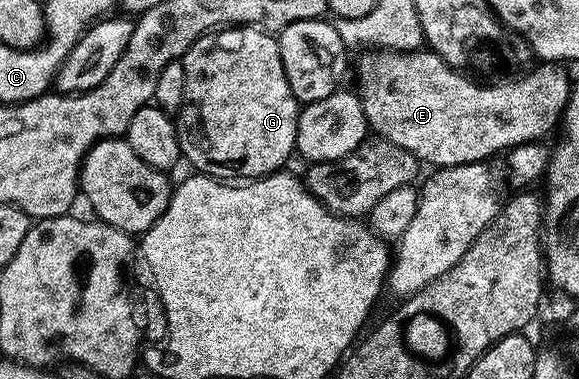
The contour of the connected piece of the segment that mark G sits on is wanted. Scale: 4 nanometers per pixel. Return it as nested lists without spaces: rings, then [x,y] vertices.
[[[235,24],[230,28],[219,28],[208,32],[197,39],[181,59],[185,68],[185,102],[181,111],[183,126],[179,136],[179,148],[184,159],[187,158],[195,165],[194,169],[200,174],[207,174],[210,178],[220,180],[254,180],[264,174],[274,174],[282,171],[290,154],[296,153],[295,137],[297,136],[297,120],[301,103],[291,91],[289,80],[285,76],[285,68],[279,51],[279,39],[274,33],[268,32],[255,24]]]

